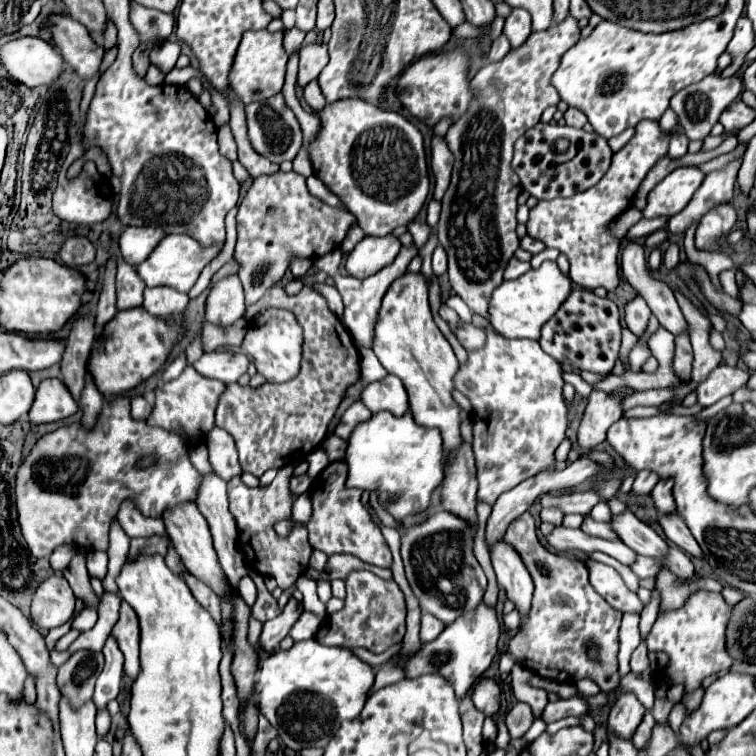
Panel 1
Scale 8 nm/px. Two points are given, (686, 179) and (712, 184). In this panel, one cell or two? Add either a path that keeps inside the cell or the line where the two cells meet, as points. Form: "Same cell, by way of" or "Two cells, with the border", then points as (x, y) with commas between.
Two cells, with the border (669, 217), (678, 214), (688, 205), (694, 192), (702, 185), (705, 175)

